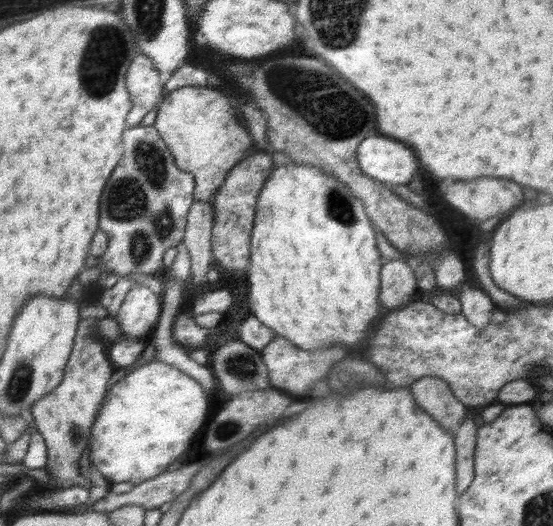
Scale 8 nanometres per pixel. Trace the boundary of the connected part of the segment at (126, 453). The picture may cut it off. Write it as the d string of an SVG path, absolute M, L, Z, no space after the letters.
M153 359L115 382L106 394L93 421L87 452L93 468L101 472L109 484L131 482L139 484L164 472L183 452L188 452L189 440L198 438L197 432L207 422L208 398L201 384L188 375L188 369L174 367Z

